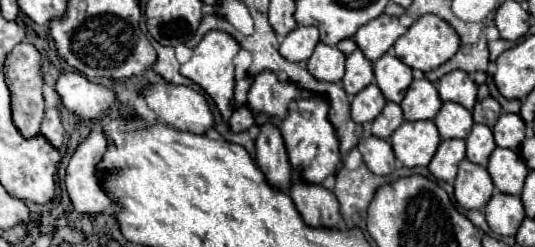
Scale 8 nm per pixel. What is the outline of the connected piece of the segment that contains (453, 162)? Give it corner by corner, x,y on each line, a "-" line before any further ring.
442,140
432,162
428,164
428,170
434,178
452,184
456,178
458,164
464,160
464,156
466,156
464,140

